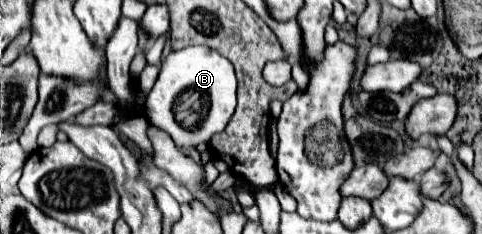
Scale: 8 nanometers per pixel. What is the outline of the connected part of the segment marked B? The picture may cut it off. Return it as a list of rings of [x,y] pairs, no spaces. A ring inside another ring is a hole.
[[[189,46],[171,52],[163,60],[159,78],[147,94],[145,114],[147,120],[165,130],[179,148],[195,148],[201,142],[209,142],[213,134],[225,130],[237,106],[235,94],[237,78],[233,64],[211,48]],[[197,104],[205,104],[205,108],[201,108],[201,120],[197,120],[193,128],[189,128],[189,124],[181,124],[181,116],[185,116],[185,112],[197,112]]]

